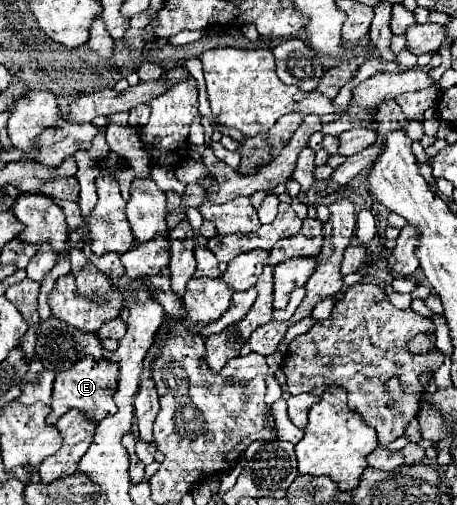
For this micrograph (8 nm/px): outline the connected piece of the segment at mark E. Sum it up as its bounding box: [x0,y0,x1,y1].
[47,356,117,426]

